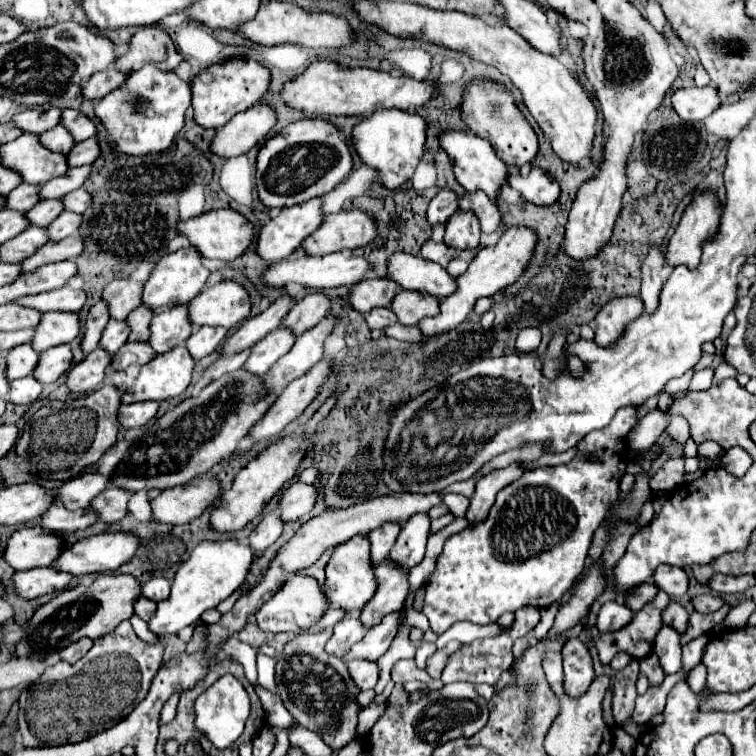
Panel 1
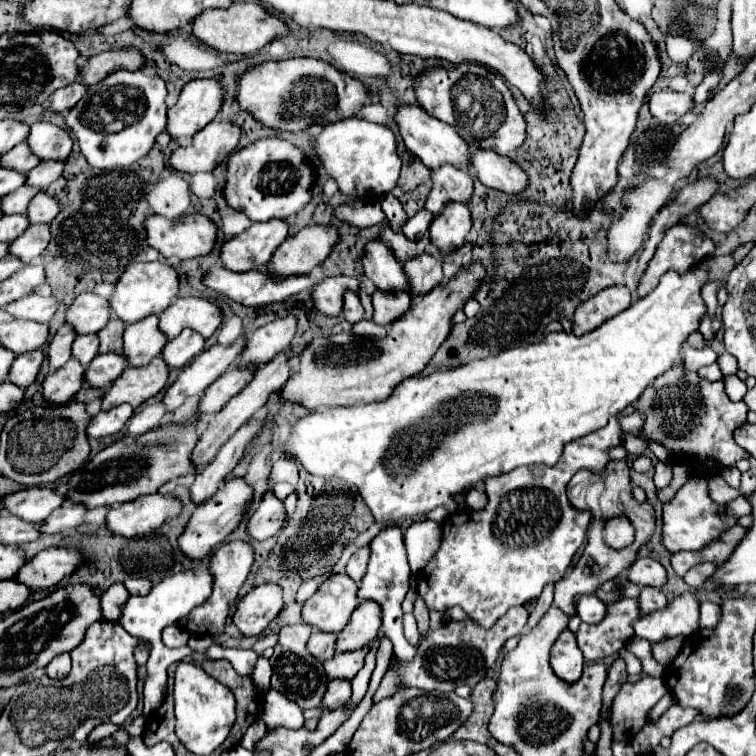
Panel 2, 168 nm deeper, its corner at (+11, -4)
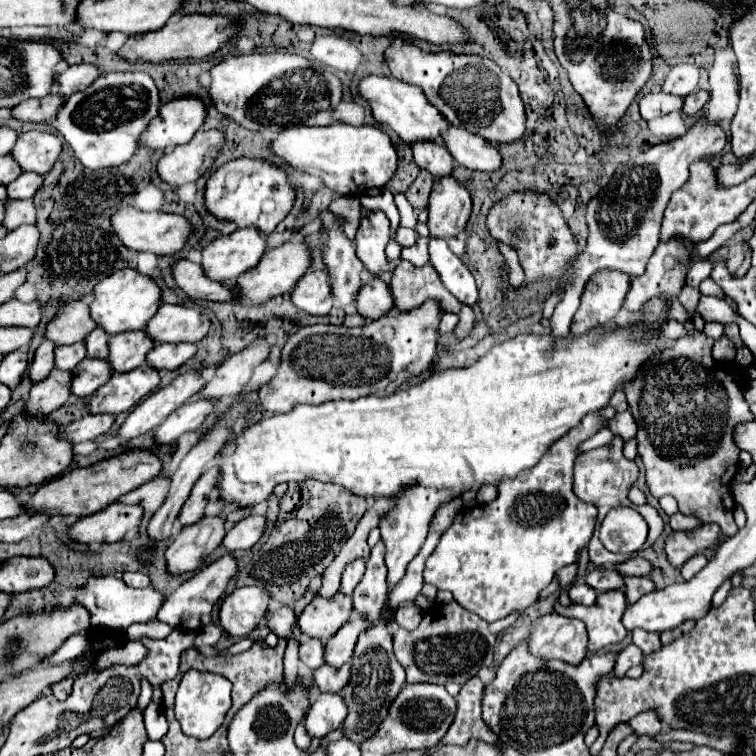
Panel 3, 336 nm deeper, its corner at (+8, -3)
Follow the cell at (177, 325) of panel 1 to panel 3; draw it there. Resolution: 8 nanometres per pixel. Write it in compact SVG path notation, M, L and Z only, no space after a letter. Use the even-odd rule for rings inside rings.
M144 330L124 332L108 338L108 362L114 372L128 372L146 362L146 354L152 350L154 342L142 332Z

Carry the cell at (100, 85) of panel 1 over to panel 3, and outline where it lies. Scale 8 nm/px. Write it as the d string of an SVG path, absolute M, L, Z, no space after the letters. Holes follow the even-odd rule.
M48 94L44 98L32 98L28 102L20 102L20 106L12 108L12 116L22 122L52 122L56 110L64 104L64 98L58 94Z

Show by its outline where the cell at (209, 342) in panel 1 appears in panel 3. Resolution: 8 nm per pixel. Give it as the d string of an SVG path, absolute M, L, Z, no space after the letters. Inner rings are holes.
M154 344L146 362L156 370L178 370L196 354L196 344Z

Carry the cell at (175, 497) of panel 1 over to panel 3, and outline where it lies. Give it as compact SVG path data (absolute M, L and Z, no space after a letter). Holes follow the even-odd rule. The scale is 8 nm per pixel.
M112 502L108 508L84 516L68 526L68 538L72 542L92 544L92 542L118 542L124 538L126 530L138 528L142 520L140 506L124 506L120 502Z

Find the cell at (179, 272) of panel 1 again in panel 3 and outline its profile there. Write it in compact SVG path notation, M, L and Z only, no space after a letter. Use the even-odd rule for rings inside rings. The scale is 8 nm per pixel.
M124 268L100 280L94 286L94 302L90 304L90 316L106 334L112 336L130 330L142 330L146 322L156 314L158 306L160 306L160 288L156 286L156 282L132 268Z

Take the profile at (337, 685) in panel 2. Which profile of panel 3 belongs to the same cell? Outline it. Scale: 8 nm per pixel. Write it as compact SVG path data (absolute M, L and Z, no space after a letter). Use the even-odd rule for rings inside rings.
M318 694L304 720L304 728L310 738L322 740L326 734L330 734L342 724L346 714L348 710L340 694Z

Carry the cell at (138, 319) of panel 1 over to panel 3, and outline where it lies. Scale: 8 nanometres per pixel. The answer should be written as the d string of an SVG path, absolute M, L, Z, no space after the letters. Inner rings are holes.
M94 328L90 334L84 336L84 346L90 358L106 358L108 356L108 334L104 330Z

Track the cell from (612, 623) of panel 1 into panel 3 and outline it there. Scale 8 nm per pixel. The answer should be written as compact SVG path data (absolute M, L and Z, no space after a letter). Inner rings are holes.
M574 582L568 590L568 596L572 602L576 604L584 604L584 606L590 606L592 602L596 602L596 590L592 590L588 584L584 582Z

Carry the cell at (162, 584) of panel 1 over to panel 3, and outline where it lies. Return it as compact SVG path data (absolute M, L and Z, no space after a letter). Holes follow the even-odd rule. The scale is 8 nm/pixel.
M124 572L124 582L132 588L148 588L150 586L150 578L142 572Z

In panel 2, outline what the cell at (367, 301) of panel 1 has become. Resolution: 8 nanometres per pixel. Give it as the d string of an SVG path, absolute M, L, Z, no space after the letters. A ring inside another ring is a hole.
M327 277L323 279L317 287L311 289L311 297L315 307L329 315L329 317L337 317L341 313L341 299L345 295L345 291L359 291L359 279L355 277Z

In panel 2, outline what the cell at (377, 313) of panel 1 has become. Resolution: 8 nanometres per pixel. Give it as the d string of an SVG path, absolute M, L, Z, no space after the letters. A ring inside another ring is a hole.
M347 291L345 293L345 303L343 303L343 315L349 323L359 323L363 317L365 317L365 311L359 303L359 295L353 293L353 291Z

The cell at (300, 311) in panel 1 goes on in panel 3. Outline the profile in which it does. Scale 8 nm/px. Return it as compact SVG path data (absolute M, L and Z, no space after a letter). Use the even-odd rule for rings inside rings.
M258 338L242 352L226 358L218 368L212 380L198 392L202 398L228 398L244 392L246 382L252 376L252 370L268 358L272 344L266 338Z

